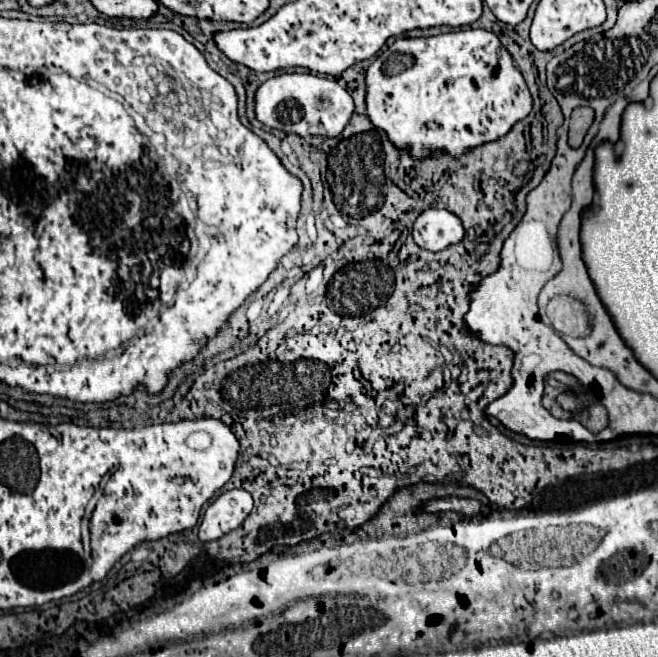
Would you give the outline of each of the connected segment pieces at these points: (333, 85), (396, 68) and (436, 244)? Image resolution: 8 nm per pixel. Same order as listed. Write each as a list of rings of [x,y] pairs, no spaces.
[[[311,72],[276,75],[262,83],[256,91],[258,121],[272,129],[296,133],[300,137],[336,137],[348,125],[352,111],[354,101],[344,87],[340,87],[334,79],[326,79],[325,76],[314,75]]]
[[[464,29],[458,33],[440,33],[432,37],[400,37],[368,67],[366,71],[366,115],[386,131],[396,147],[410,147],[414,157],[428,157],[434,149],[460,155],[470,147],[496,141],[506,135],[512,125],[532,111],[532,97],[524,77],[514,65],[512,55],[502,47],[492,31]]]
[[[430,208],[416,219],[412,233],[422,249],[440,251],[452,243],[462,241],[464,227],[453,213],[445,209]]]

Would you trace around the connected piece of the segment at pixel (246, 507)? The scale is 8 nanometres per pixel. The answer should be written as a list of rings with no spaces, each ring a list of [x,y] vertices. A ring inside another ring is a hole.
[[[224,491],[216,501],[210,503],[204,513],[204,519],[200,523],[200,541],[212,541],[236,529],[250,515],[253,506],[254,501],[248,491]]]

